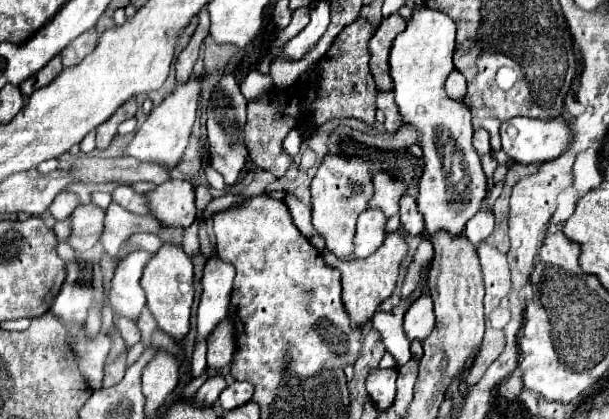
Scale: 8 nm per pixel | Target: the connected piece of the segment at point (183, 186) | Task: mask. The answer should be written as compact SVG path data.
M167 180L145 194L149 214L163 226L189 226L195 220L195 190L187 180Z

